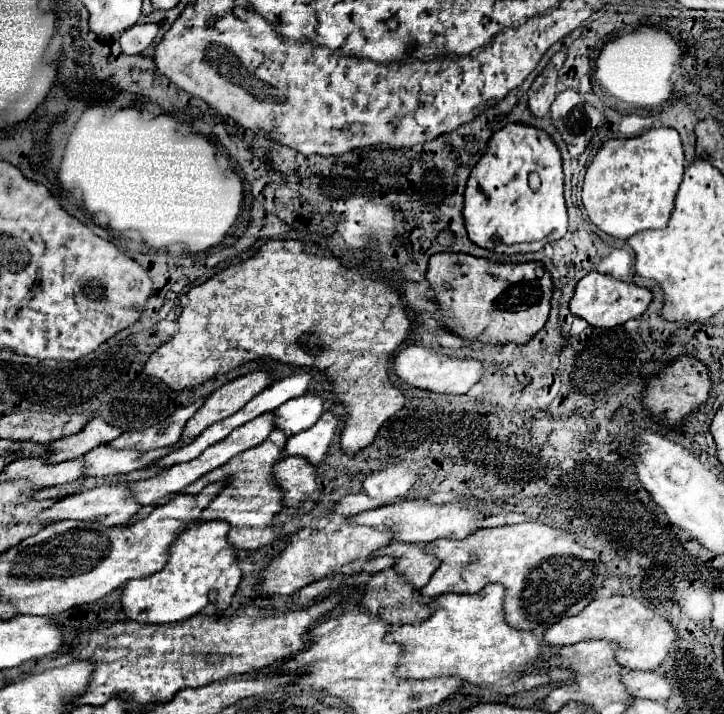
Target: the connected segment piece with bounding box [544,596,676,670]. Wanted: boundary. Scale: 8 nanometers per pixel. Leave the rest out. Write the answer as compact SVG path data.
M610 596L592 600L580 614L564 618L544 632L544 642L568 646L580 640L608 640L616 650L616 662L626 670L654 670L674 650L674 628L632 596Z

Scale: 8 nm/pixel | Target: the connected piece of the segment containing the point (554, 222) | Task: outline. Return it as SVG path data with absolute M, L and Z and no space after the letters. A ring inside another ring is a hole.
M524 124L504 126L490 138L486 154L472 168L472 174L466 184L462 218L466 224L468 238L480 248L486 248L496 254L508 254L508 256L538 252L546 244L560 240L568 232L568 216L566 216L566 202L564 202L564 194L562 194L564 192L562 178L564 178L564 174L562 174L560 152L546 132L536 130L532 126L524 126ZM530 172L536 172L542 180L542 186L538 192L532 192L526 182L526 176Z

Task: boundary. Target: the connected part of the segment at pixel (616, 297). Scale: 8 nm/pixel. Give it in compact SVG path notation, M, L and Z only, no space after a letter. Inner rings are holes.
M588 272L576 284L574 296L570 300L570 314L586 320L594 328L614 328L614 326L624 324L626 320L638 318L646 310L650 300L652 300L652 294L646 288L614 280L612 276L606 276L606 274Z

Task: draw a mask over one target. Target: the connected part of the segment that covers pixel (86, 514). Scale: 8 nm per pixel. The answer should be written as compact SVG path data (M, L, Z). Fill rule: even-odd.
M120 482L114 486L98 486L92 490L84 490L84 492L66 496L66 498L58 500L56 504L52 504L48 510L40 512L40 522L48 524L48 522L62 522L62 520L92 520L92 522L100 522L104 526L122 526L138 510L140 510L140 504L136 504L134 500L128 498L126 482Z

